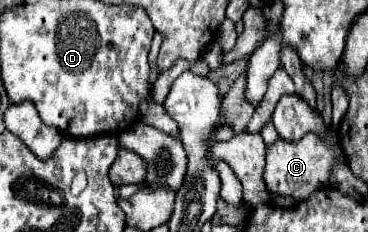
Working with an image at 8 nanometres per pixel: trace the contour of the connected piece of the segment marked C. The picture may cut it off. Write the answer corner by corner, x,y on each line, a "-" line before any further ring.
328,125
326,135
308,133
298,143
278,139
266,149
266,169
264,169
264,181
268,191
294,197
294,199
306,199
320,187
330,185
330,175
336,163
344,163
346,157
342,155
342,149
338,145
338,135
332,125

